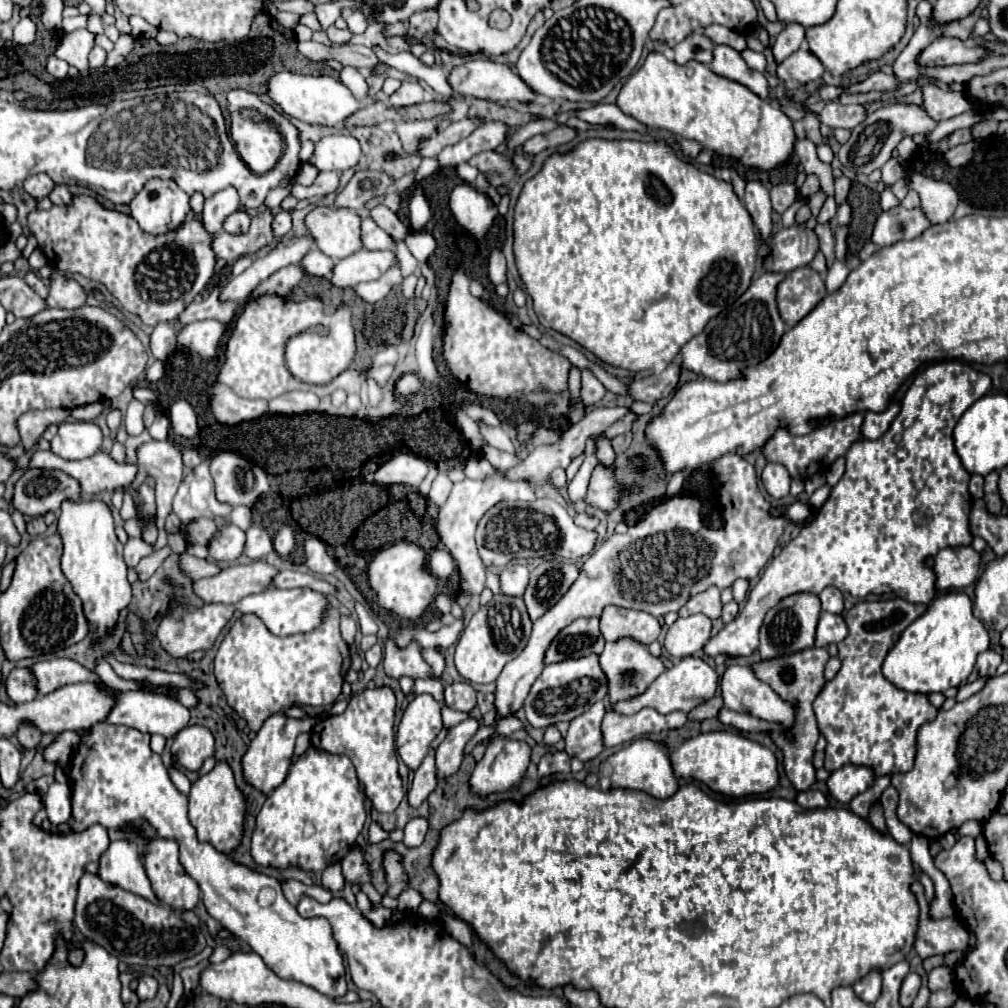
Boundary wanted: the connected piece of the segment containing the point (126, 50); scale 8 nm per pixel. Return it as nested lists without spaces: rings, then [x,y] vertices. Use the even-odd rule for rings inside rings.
[[[122,34],[114,44],[114,50],[108,54],[106,66],[110,66],[110,68],[118,66],[122,60],[126,60],[126,56],[130,54],[132,48],[134,48],[134,36],[132,34]]]

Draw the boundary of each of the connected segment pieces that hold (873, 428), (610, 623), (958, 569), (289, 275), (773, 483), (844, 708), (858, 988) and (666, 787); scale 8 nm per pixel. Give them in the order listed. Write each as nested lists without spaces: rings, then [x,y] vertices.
[[[890,404],[884,412],[866,412],[864,414],[864,424],[862,424],[862,436],[876,440],[880,438],[892,424],[892,420],[898,416],[900,406]]]
[[[618,606],[604,608],[600,616],[600,628],[606,642],[632,638],[638,644],[650,646],[660,636],[660,624],[654,616],[638,610],[618,608]]]
[[[972,546],[944,548],[934,557],[934,574],[936,574],[936,590],[948,588],[964,588],[974,584],[978,578],[980,554],[972,550]]]
[[[290,264],[286,268],[280,268],[264,284],[258,284],[258,288],[252,292],[252,298],[262,296],[262,294],[288,296],[288,292],[302,280],[302,276],[304,276],[304,270],[300,264]]]
[[[768,462],[764,472],[762,472],[762,482],[764,488],[768,490],[768,494],[772,498],[784,498],[790,492],[790,474],[782,464],[776,462]]]
[[[902,598],[858,602],[846,614],[848,636],[838,644],[838,658],[842,668],[828,680],[814,700],[814,712],[820,734],[826,738],[826,760],[828,772],[838,770],[846,764],[868,766],[874,778],[908,772],[914,764],[914,732],[926,720],[934,720],[938,710],[930,704],[924,694],[908,694],[898,690],[882,676],[882,662],[898,636],[926,612],[926,604],[912,604]]]
[[[870,972],[866,978],[862,978],[860,982],[856,982],[852,988],[856,992],[856,996],[866,1002],[866,1004],[874,1004],[874,1000],[878,1000],[878,992],[880,992],[880,974],[878,972]]]
[[[634,740],[632,744],[624,746],[610,758],[606,758],[600,764],[598,772],[600,788],[602,790],[614,790],[614,788],[624,788],[624,790],[640,790],[646,792],[654,798],[670,798],[678,790],[678,780],[670,768],[670,758],[668,758],[668,748],[660,746],[658,742],[652,740]]]

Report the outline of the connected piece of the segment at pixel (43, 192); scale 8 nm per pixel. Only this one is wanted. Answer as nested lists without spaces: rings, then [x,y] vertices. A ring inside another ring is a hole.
[[[34,174],[34,176],[24,180],[24,190],[36,200],[48,196],[54,190],[54,186],[56,186],[54,180],[50,176],[46,176],[46,174]]]

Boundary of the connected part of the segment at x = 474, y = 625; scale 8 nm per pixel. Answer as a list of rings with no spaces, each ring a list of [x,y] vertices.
[[[504,596],[502,600],[508,602],[508,604],[516,604],[516,608],[520,610],[520,618],[522,618],[522,640],[520,640],[518,648],[514,648],[512,652],[506,652],[506,654],[504,654],[504,652],[498,652],[498,648],[496,648],[496,644],[494,644],[494,640],[492,640],[492,630],[490,630],[488,620],[486,620],[488,608],[482,606],[482,608],[472,616],[472,620],[468,622],[468,626],[464,628],[460,640],[456,642],[456,652],[454,652],[454,664],[456,664],[458,672],[460,672],[466,680],[470,680],[470,682],[480,682],[480,684],[496,682],[496,678],[500,676],[502,668],[522,652],[522,648],[524,648],[524,644],[526,644],[526,640],[528,640],[528,636],[530,636],[532,622],[530,622],[530,618],[526,616],[526,606],[522,604],[522,598]]]

